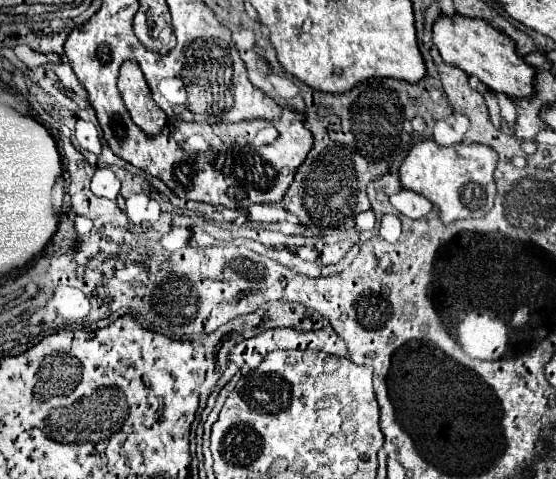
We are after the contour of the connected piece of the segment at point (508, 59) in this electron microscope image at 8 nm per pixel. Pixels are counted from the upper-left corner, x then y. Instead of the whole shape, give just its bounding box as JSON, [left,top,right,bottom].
[433,17,535,99]

